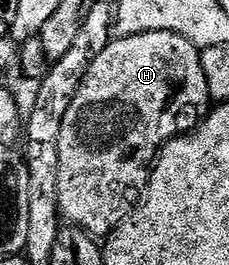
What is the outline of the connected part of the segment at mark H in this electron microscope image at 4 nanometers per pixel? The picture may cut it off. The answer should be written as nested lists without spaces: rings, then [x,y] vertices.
[[[151,31],[150,33],[138,33],[134,37],[126,37],[121,39],[119,37],[113,38],[111,43],[106,45],[106,49],[102,49],[102,53],[98,53],[98,57],[94,61],[94,65],[90,65],[90,69],[86,73],[86,77],[82,81],[82,85],[78,85],[78,93],[74,93],[74,101],[70,101],[70,109],[66,113],[66,118],[62,120],[62,134],[58,137],[58,169],[60,170],[60,184],[58,185],[58,205],[60,206],[60,214],[71,226],[81,227],[82,230],[88,232],[93,237],[107,237],[111,235],[114,228],[124,220],[127,215],[133,210],[134,202],[132,198],[135,197],[136,191],[140,191],[148,183],[148,167],[147,163],[151,161],[156,155],[156,150],[163,148],[167,143],[174,138],[189,134],[200,126],[200,122],[204,116],[208,114],[210,107],[210,100],[208,98],[208,90],[206,89],[206,73],[202,73],[202,61],[200,60],[201,48],[196,47],[190,41],[186,41],[186,37],[182,37],[178,33],[170,33],[169,31]]]

